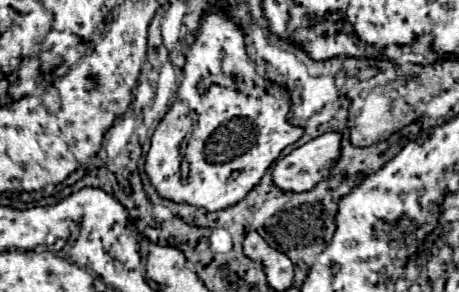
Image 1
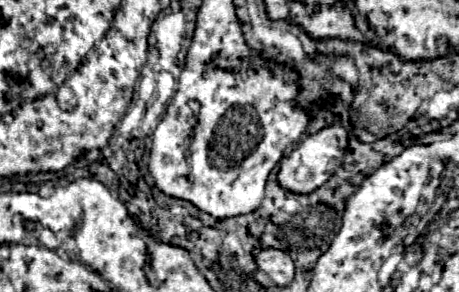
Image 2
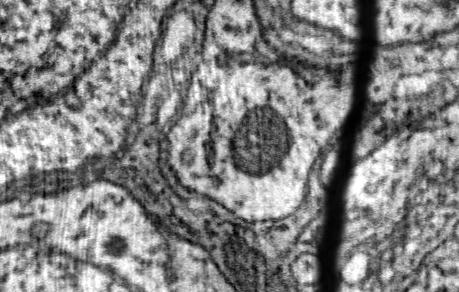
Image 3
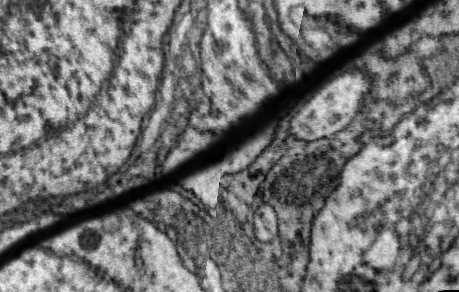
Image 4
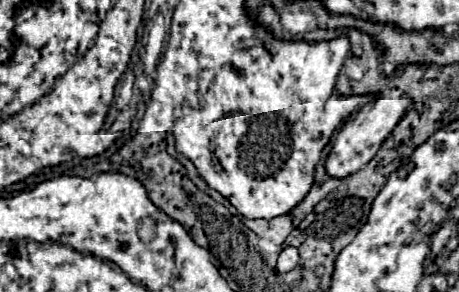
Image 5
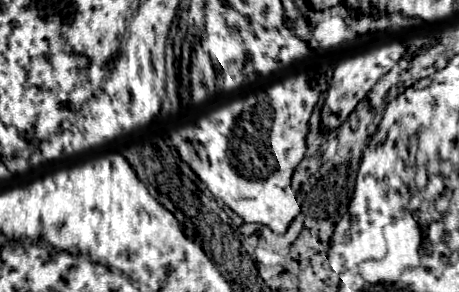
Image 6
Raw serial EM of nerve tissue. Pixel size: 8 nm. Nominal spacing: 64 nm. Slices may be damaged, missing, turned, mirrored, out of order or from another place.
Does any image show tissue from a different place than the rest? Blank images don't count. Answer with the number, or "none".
none

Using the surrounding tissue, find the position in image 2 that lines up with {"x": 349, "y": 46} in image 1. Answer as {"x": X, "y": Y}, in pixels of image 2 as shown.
{"x": 349, "y": 38}

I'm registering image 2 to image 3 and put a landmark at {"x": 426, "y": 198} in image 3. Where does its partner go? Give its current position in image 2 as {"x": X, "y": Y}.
{"x": 452, "y": 199}

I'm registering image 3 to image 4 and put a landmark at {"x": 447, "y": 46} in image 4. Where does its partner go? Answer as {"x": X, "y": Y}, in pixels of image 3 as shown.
{"x": 432, "y": 76}

